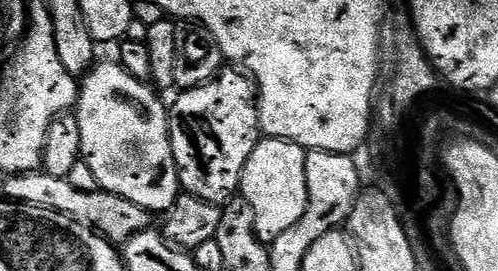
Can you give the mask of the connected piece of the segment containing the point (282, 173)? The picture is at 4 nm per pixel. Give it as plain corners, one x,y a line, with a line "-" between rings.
269,138
259,139
257,146
252,150
248,162
242,171
242,183
240,185
240,196
252,206
252,211
256,213
256,234
264,242
272,242
284,234
284,230
292,230
300,218
304,218
306,207
308,206
308,182
304,174
306,165
307,149
301,148
299,144
292,143
291,140
272,140

